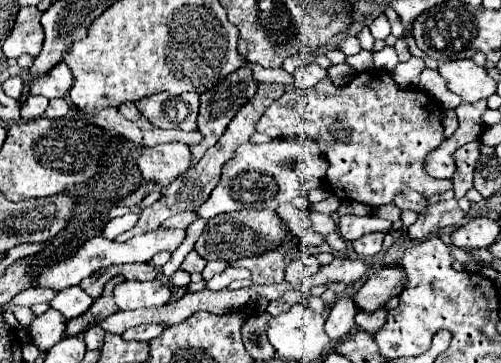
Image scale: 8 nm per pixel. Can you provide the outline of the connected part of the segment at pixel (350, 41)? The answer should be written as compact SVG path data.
M345 37L341 39L337 45L335 45L341 53L345 55L357 55L361 51L361 45L359 45L359 39L357 37Z

